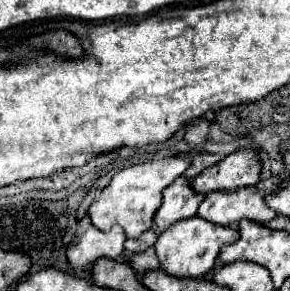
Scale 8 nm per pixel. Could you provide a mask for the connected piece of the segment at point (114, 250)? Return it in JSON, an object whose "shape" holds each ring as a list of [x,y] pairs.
{"shape":[[[89,226],[75,238],[71,248],[67,248],[67,260],[73,270],[83,270],[99,258],[119,258],[123,252],[123,242],[125,232],[121,226],[113,226],[109,232]]]}

